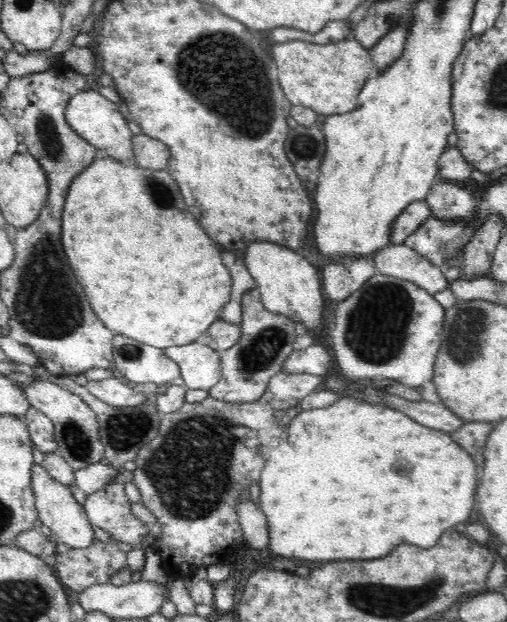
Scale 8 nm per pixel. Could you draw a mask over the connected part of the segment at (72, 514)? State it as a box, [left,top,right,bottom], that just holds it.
[31,464,95,548]

